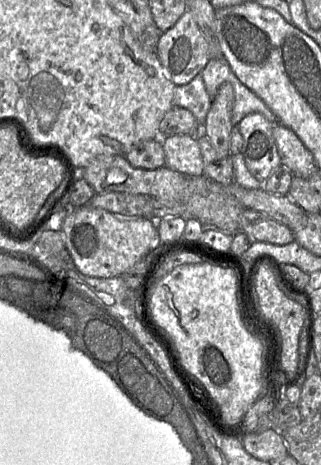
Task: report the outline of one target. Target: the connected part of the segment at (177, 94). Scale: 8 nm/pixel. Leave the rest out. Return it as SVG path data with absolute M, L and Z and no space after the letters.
M201 73L189 83L175 87L173 105L189 110L201 126L206 121L211 102L212 99L206 91Z

